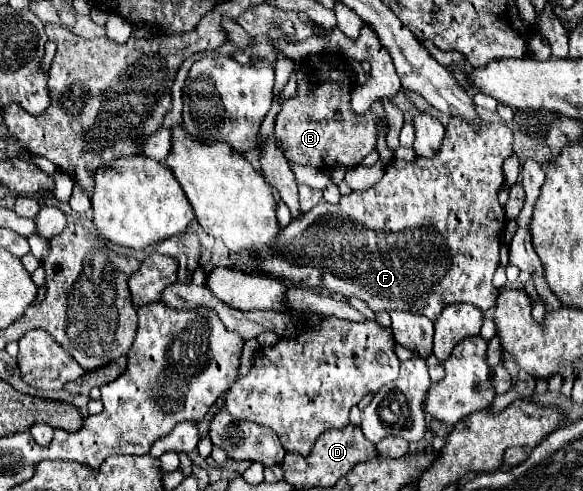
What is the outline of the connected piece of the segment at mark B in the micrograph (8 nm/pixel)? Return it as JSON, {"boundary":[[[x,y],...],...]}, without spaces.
{"boundary":[[[313,55],[307,59],[307,71],[311,81],[317,83],[313,93],[307,91],[309,81],[299,81],[299,93],[295,99],[283,103],[283,109],[277,113],[275,137],[285,149],[285,157],[299,165],[311,165],[317,169],[329,171],[335,165],[357,167],[365,155],[375,151],[377,145],[377,119],[385,117],[383,107],[371,107],[365,115],[355,115],[349,109],[349,91],[353,87],[351,75],[345,71],[343,57],[335,55]]]}

